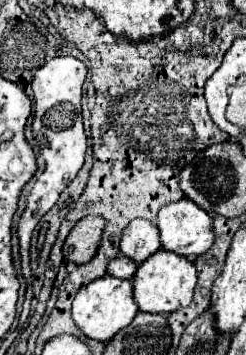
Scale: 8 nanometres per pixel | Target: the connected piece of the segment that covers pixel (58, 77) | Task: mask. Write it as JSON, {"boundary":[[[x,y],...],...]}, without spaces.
{"boundary":[[[55,57],[47,61],[41,69],[35,71],[31,81],[33,87],[33,135],[39,143],[41,157],[45,159],[45,171],[37,175],[35,187],[29,193],[27,209],[21,215],[19,223],[19,243],[21,243],[21,261],[23,273],[27,283],[31,283],[31,269],[29,269],[29,247],[33,229],[41,221],[41,217],[57,203],[61,191],[77,177],[79,169],[85,163],[87,151],[87,137],[83,131],[83,117],[81,117],[81,87],[87,77],[87,67],[83,61],[75,57]]]}

